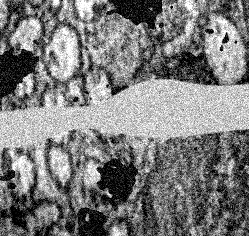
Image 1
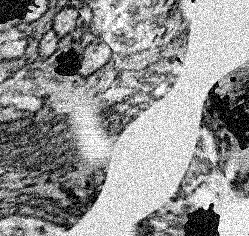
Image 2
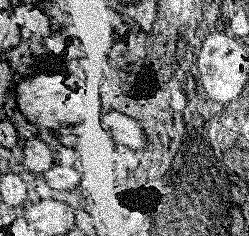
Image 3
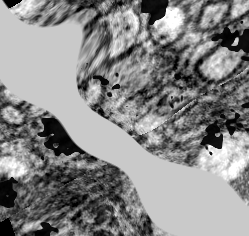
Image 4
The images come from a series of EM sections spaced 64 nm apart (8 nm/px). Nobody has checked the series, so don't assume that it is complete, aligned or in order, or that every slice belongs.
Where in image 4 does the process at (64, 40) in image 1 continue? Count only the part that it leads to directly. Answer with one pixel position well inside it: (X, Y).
(125, 26)

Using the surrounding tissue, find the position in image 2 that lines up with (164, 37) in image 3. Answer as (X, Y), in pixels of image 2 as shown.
(157, 62)

